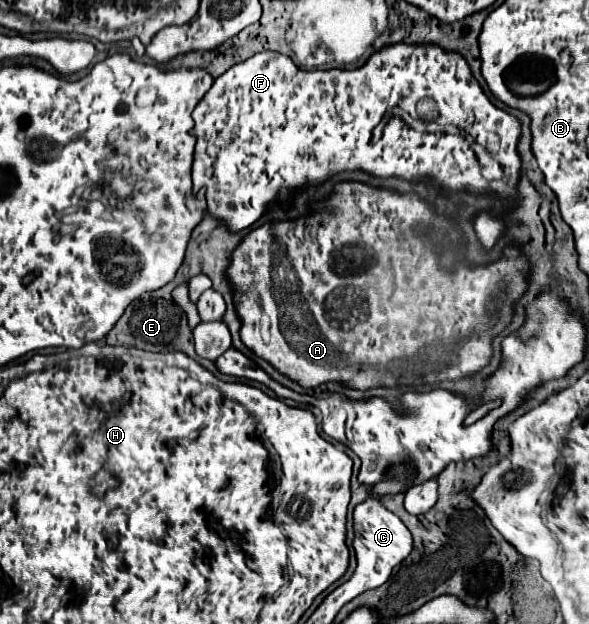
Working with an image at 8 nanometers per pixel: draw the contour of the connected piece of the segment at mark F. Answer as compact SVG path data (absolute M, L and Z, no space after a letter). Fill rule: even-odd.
M436 43L384 45L358 69L328 71L304 71L298 69L288 55L262 51L232 65L226 73L216 77L210 91L192 111L192 119L192 135L196 137L192 193L196 195L202 187L206 189L206 213L222 223L230 233L238 233L254 225L270 209L270 205L278 205L282 211L288 211L298 191L320 187L340 171L364 171L380 179L400 177L408 183L430 185L446 197L458 191L484 195L486 189L486 193L492 193L494 189L482 177L482 167L472 149L472 143L486 145L490 131L500 135L500 149L490 157L498 161L506 173L500 181L502 185L498 185L494 193L498 195L498 201L508 203L506 211L512 211L518 205L518 181L522 175L522 157L518 153L522 129L520 119L490 103L474 79L470 65L458 51L446 51ZM422 97L432 97L438 103L436 119L424 121L418 117L416 101ZM388 109L394 109L394 115L386 121L380 141L372 145L372 129L382 121Z

